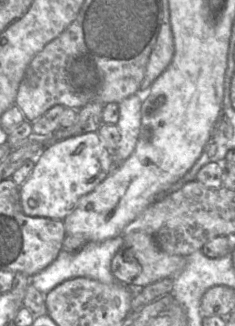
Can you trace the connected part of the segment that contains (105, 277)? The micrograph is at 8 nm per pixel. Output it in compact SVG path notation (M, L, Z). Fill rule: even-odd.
M123 235L100 241L87 242L75 252L61 250L48 267L31 277L31 284L42 294L47 295L60 284L75 278L90 278L105 284L120 283L111 272L111 262L123 245Z

